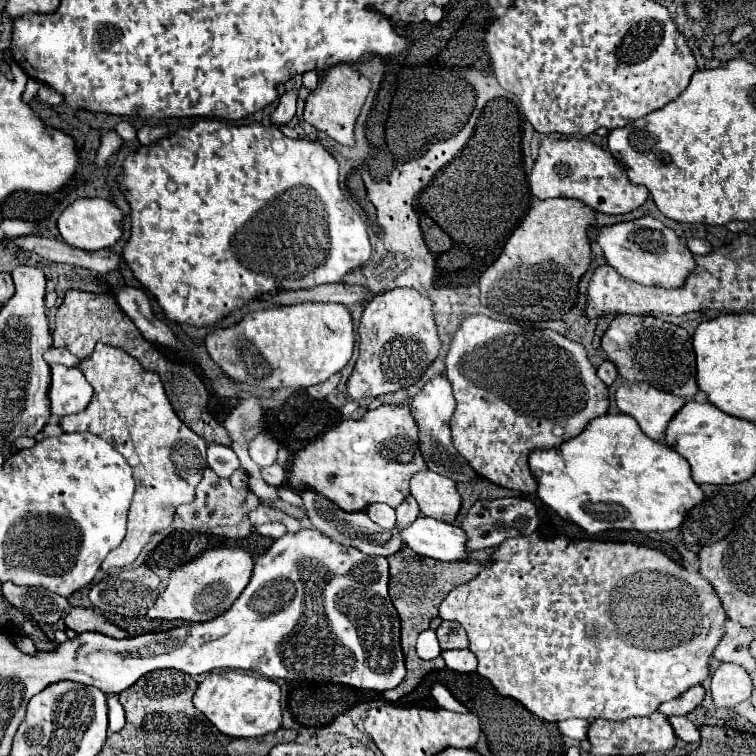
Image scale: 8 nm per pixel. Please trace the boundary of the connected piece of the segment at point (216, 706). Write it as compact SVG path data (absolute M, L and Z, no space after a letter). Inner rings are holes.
M237 669L209 673L197 687L193 705L225 735L229 737L263 737L281 727L281 689L275 681L255 677Z

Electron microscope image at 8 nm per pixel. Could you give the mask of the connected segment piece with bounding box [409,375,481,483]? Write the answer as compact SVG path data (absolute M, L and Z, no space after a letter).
M437 375L433 377L409 403L413 417L419 423L419 445L421 445L421 453L425 457L425 463L431 471L453 479L455 483L469 483L469 481L479 481L481 477L477 475L477 471L473 471L467 463L465 457L461 457L457 453L457 449L453 447L453 439L451 439L451 415L455 411L455 399L453 399L453 391L451 391L451 383L447 381L445 375Z

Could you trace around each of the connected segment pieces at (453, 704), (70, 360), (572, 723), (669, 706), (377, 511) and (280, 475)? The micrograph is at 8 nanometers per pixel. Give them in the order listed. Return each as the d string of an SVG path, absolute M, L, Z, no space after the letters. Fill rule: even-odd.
M441 683L433 685L431 695L435 697L435 701L437 701L437 705L439 705L439 707L451 709L451 711L455 711L455 713L467 713L467 709L465 709L457 699L453 699L453 695L449 693L449 689L447 689L445 685L441 685Z
M49 347L49 349L47 349L45 361L47 361L49 365L61 363L61 365L67 365L67 367L73 367L73 365L79 363L79 359L77 359L73 353L69 353L67 349L57 349L57 347Z
M565 719L565 721L559 721L559 731L565 737L571 737L575 741L581 741L581 739L587 737L587 727L589 727L589 723L585 719Z
M703 685L691 687L681 697L671 699L671 701L665 701L659 707L659 713L667 715L667 717L671 717L671 715L687 715L687 713L691 713L703 701L703 697L705 697L705 687Z
M369 505L367 507L367 515L383 529L391 529L395 527L395 509L391 509L389 505Z
M269 465L269 467L261 467L261 477L269 483L269 485L275 485L275 487L279 487L279 485L283 485L285 481L287 481L287 473L285 473L285 469L281 467L281 465Z

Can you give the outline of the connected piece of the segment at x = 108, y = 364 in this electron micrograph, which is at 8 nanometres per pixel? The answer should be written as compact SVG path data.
M97 343L95 353L81 361L81 371L93 385L95 395L85 411L61 417L59 425L67 433L89 431L111 443L131 465L137 483L129 509L127 535L123 543L105 557L105 563L101 563L101 569L107 571L111 567L131 565L151 537L173 523L177 507L195 499L195 487L207 467L207 443L175 415L159 375L143 371L139 361L123 349Z

